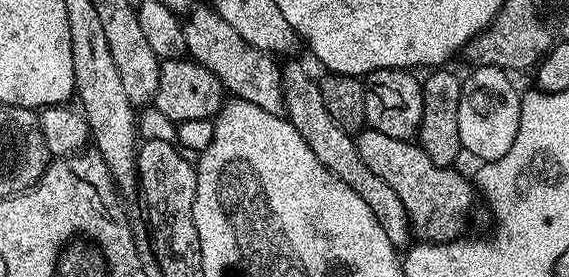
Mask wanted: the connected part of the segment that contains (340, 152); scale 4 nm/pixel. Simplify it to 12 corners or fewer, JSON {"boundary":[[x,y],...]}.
{"boundary":[[283,62],[284,113],[334,176],[366,199],[386,239],[414,234],[402,199],[362,163],[319,80]]}

